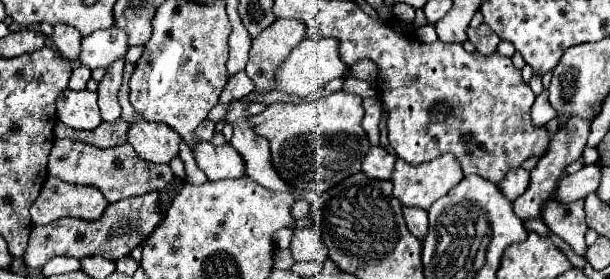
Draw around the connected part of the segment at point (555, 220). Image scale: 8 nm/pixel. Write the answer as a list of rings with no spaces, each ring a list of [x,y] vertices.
[[[550,199],[544,211],[544,223],[554,235],[564,239],[576,255],[586,255],[588,247],[584,243],[584,235],[588,225],[584,221],[584,199],[572,201],[568,205],[558,205],[554,199]]]

